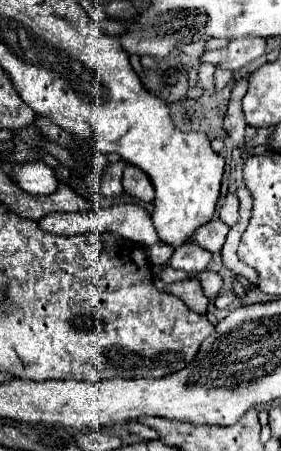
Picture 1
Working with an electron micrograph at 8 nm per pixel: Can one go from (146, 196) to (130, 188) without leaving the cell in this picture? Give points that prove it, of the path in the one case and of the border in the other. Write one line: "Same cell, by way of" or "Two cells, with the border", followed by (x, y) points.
Same cell, by way of (138, 191)

